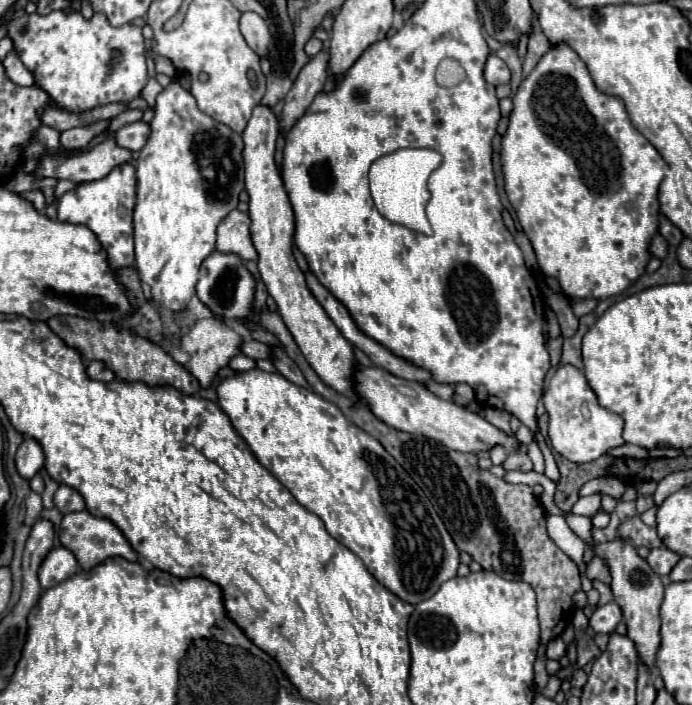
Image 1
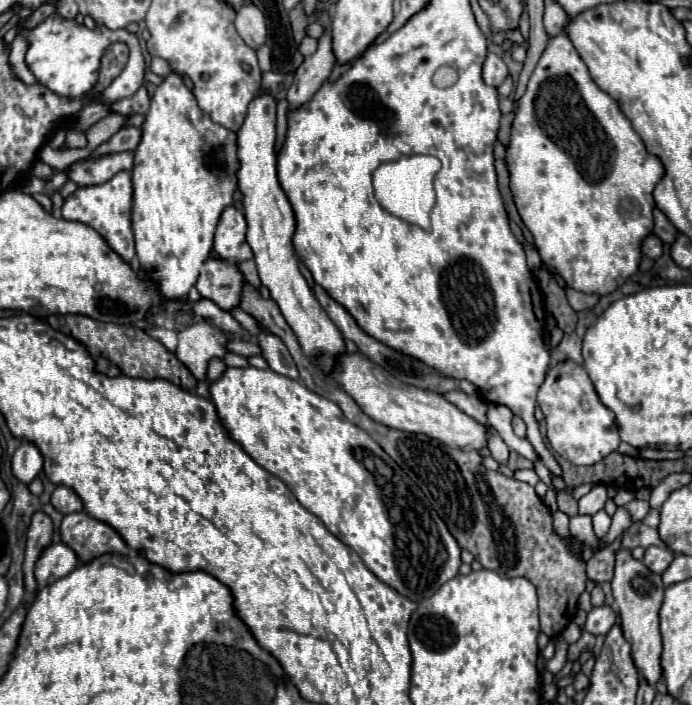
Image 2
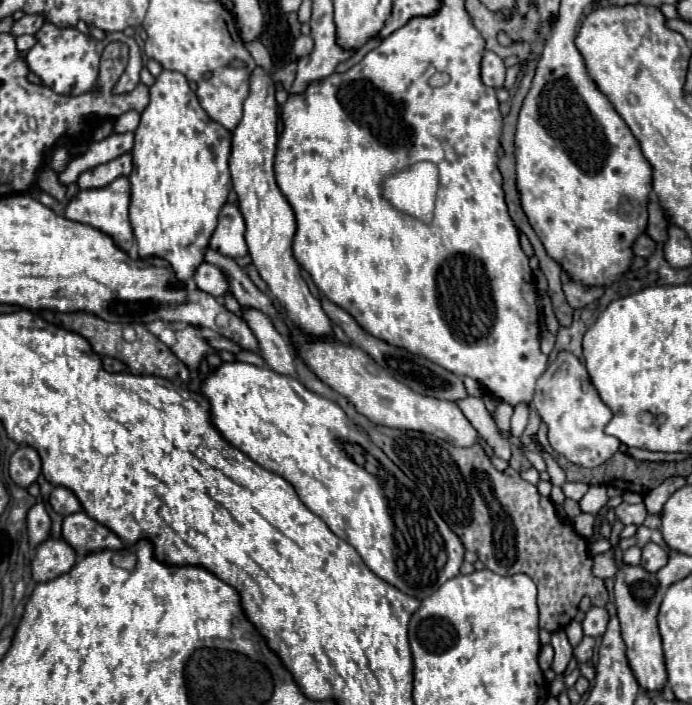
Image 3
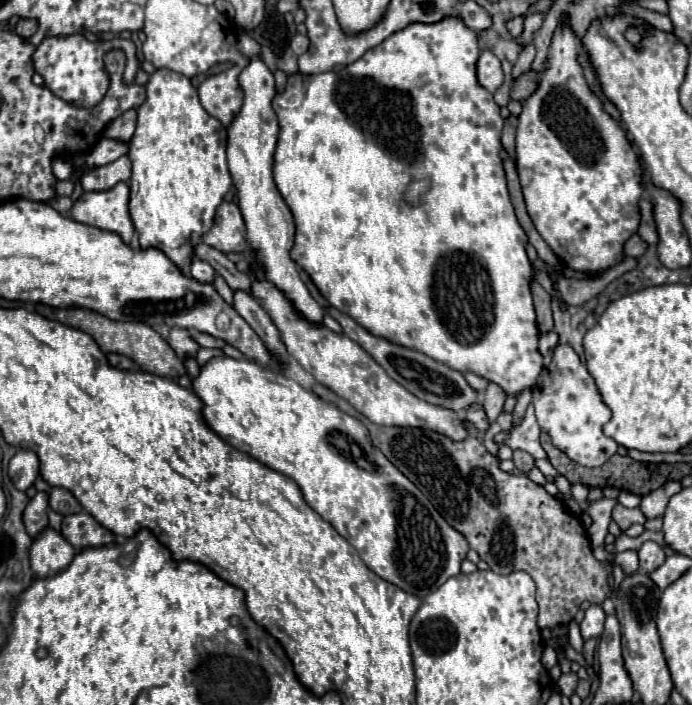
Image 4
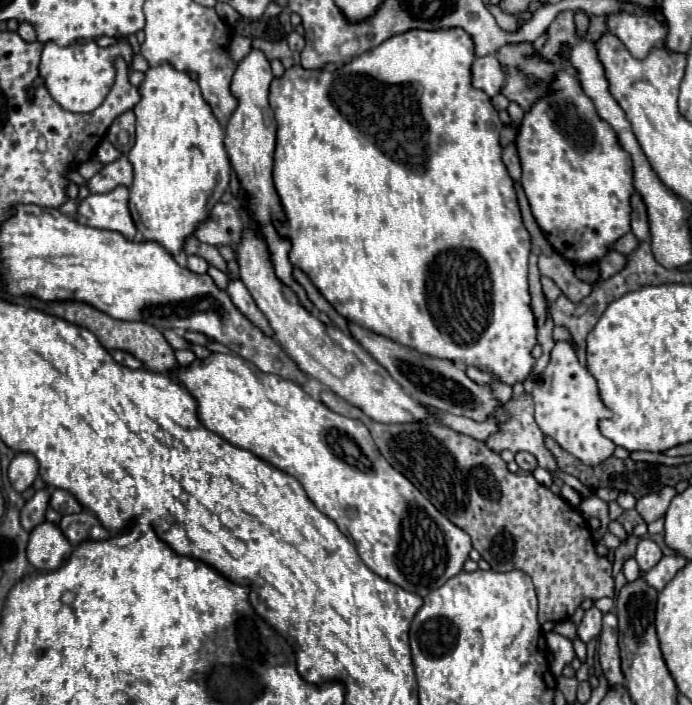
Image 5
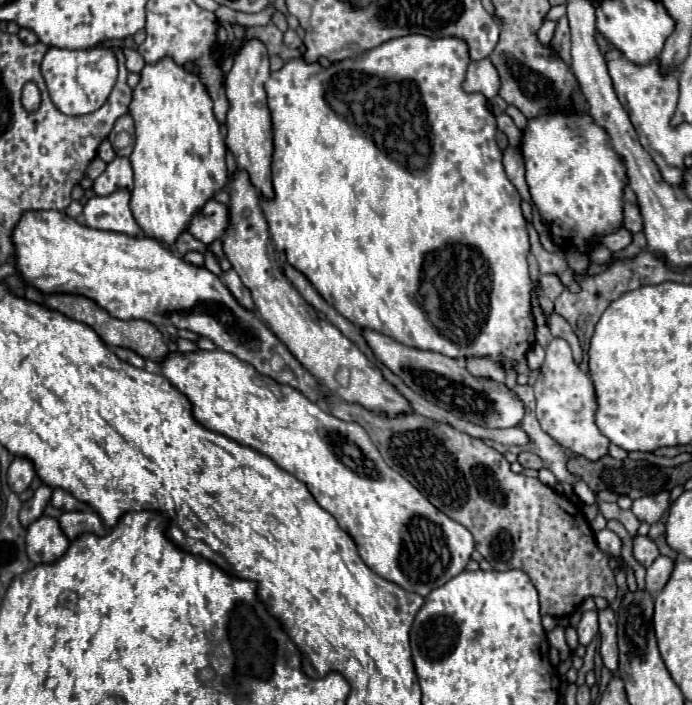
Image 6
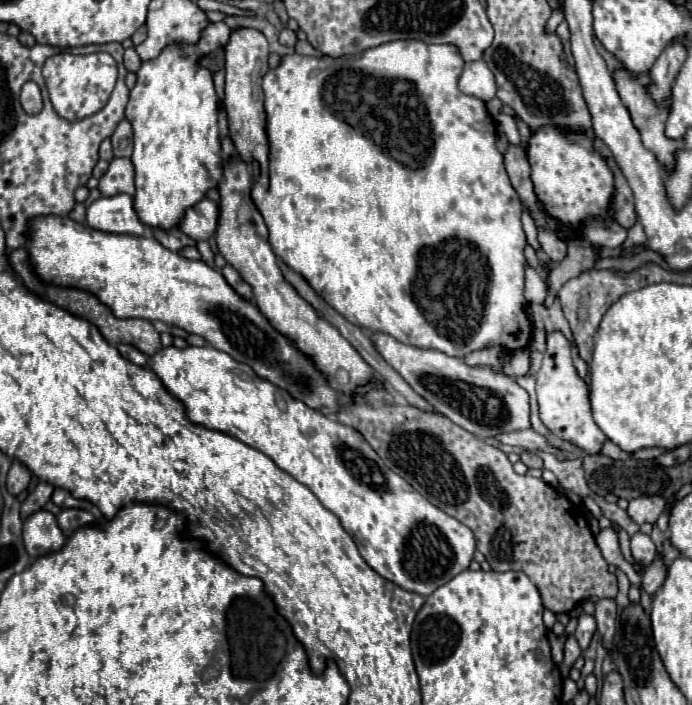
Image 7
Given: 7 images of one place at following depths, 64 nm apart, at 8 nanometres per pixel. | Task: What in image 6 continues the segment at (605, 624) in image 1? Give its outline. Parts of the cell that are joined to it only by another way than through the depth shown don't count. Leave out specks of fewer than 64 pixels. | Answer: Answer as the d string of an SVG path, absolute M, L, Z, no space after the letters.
M590 610L590 612L584 612L582 614L582 620L578 624L578 638L580 638L580 644L588 646L590 640L598 634L598 612L596 610Z

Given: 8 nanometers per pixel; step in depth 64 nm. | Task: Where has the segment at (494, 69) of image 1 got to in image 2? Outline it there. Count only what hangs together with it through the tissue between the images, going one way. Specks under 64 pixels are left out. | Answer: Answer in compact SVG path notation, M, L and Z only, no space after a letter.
M488 54L486 62L484 62L484 70L482 70L482 78L486 84L490 86L500 86L508 76L508 66L504 64L504 60L498 54Z

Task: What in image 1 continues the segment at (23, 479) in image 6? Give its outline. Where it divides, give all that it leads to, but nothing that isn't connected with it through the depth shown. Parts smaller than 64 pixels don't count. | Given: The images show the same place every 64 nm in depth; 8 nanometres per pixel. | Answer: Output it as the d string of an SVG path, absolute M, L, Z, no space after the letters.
M26 436L16 452L16 468L18 468L20 476L30 480L42 466L44 466L42 446L34 438Z

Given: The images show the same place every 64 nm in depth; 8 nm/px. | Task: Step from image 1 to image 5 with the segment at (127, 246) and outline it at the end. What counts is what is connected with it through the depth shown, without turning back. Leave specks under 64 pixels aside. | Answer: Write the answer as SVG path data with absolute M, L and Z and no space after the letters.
M118 186L106 194L90 194L78 204L76 218L80 224L92 228L120 232L126 240L132 240L136 226L128 210L128 188Z

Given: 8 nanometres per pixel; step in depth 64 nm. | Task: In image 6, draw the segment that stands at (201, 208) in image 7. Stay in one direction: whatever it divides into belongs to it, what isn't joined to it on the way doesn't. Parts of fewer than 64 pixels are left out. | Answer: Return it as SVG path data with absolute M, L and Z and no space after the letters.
M210 200L192 220L188 232L202 240L204 244L212 244L214 240L220 240L226 234L226 228L230 226L230 208L226 204L220 204L216 200Z

